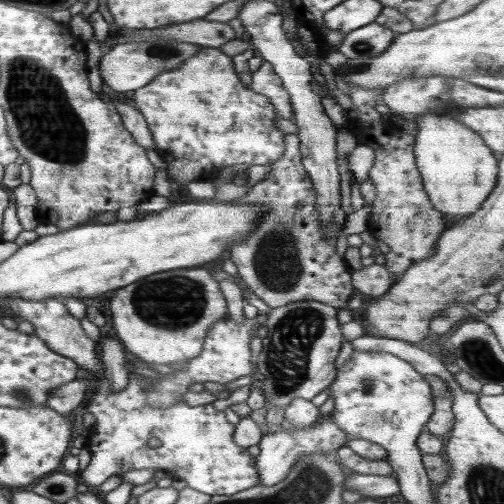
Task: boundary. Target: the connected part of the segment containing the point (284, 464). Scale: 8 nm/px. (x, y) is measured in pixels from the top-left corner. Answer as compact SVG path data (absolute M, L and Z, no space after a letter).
M331 414L330 416L321 415L320 420L316 424L312 424L310 428L292 428L290 424L285 422L280 424L279 428L269 427L268 434L262 435L260 439L260 454L255 457L256 470L258 472L258 478L260 478L258 486L273 487L281 480L284 480L290 472L292 465L300 459L300 455L320 452L333 457L340 447L346 446L348 438L348 434L342 432L334 424Z

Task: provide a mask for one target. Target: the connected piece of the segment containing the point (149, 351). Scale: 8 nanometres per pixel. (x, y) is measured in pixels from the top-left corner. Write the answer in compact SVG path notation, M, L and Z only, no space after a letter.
M206 269L158 272L136 284L116 289L110 300L113 328L130 352L148 363L170 364L194 359L204 350L208 329L228 316L226 299Z

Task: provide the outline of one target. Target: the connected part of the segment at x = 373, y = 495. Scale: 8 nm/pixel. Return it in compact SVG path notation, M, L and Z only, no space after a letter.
M352 473L344 480L344 490L359 492L363 498L386 500L400 493L400 485L395 475L363 475Z

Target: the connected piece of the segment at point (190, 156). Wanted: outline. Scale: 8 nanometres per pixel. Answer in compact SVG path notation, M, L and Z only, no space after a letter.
M203 47L196 56L184 60L182 66L159 74L144 88L136 90L132 99L148 124L155 149L165 158L170 181L194 185L201 183L202 175L212 170L220 171L235 164L244 164L248 168L272 165L284 155L285 134L276 128L274 120L278 116L270 99L251 88L243 88L232 57L219 48Z

